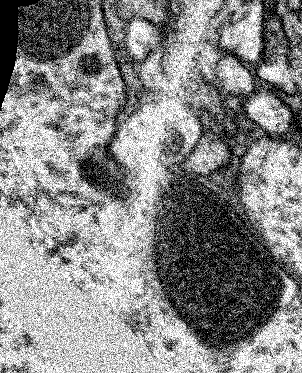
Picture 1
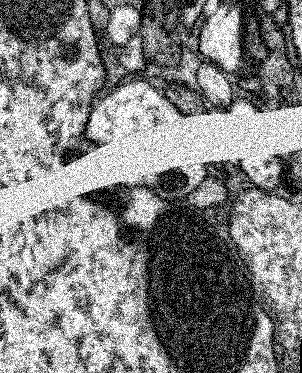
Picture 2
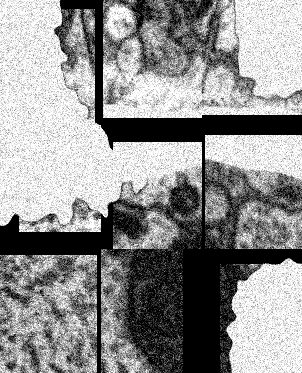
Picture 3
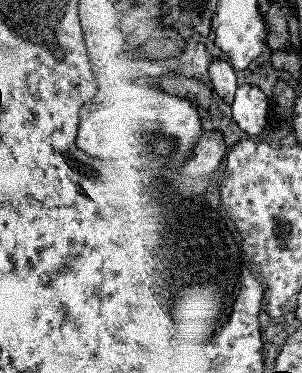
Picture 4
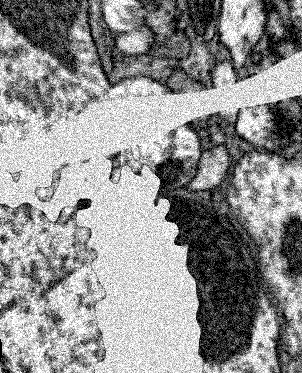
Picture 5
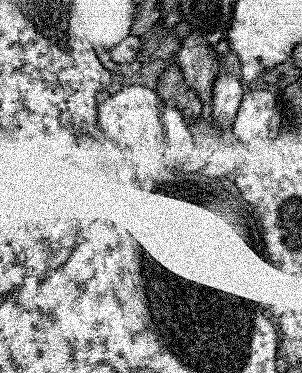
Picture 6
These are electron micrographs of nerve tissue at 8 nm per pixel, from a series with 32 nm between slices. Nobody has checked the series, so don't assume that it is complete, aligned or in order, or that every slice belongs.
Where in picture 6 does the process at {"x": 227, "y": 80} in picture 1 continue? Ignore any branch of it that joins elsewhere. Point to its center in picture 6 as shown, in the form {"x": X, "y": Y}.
{"x": 228, "y": 94}

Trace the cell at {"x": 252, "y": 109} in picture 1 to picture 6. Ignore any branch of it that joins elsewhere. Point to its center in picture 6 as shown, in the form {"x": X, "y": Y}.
{"x": 260, "y": 120}

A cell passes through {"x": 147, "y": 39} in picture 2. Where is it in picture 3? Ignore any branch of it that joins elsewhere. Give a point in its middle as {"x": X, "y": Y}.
{"x": 165, "y": 55}

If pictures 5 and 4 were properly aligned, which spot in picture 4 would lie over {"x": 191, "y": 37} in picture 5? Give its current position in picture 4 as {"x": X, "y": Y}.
{"x": 182, "y": 33}

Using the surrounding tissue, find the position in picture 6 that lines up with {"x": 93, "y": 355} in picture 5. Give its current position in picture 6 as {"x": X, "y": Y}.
{"x": 99, "y": 362}

